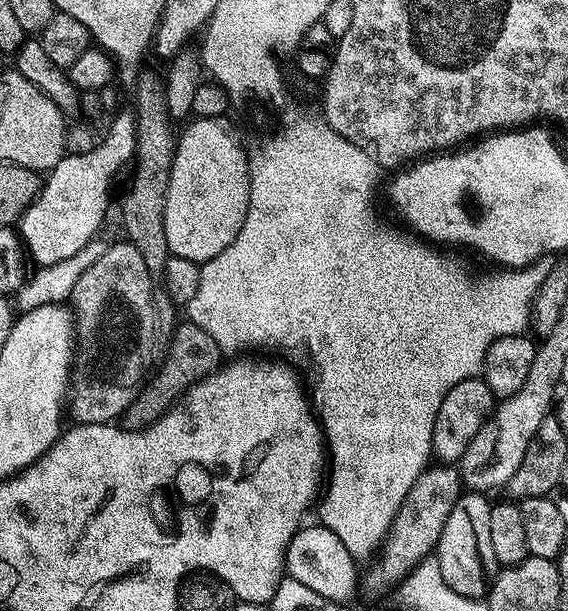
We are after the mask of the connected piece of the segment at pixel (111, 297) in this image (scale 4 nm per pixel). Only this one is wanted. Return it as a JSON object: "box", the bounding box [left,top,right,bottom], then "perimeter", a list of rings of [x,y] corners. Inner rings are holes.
{"box":[72,240,155,424],"perimeter":[[[128,240],[122,242],[114,242],[110,247],[102,250],[100,260],[96,260],[96,264],[92,264],[92,268],[88,268],[88,272],[84,272],[84,276],[80,276],[80,280],[76,284],[72,295],[72,303],[76,313],[76,328],[78,331],[79,350],[76,354],[76,373],[72,378],[72,402],[74,398],[74,414],[79,423],[82,424],[110,424],[115,420],[121,419],[126,409],[134,403],[134,397],[138,395],[138,391],[142,389],[147,381],[148,372],[146,369],[150,366],[150,357],[155,357],[154,349],[154,285],[150,279],[148,267],[144,264],[144,256],[140,256],[140,251],[134,247]]]}

